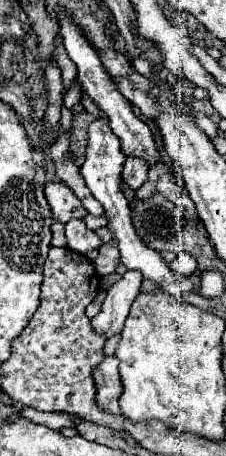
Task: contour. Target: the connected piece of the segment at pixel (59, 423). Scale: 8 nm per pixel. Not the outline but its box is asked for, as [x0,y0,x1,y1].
[22,408,78,430]

